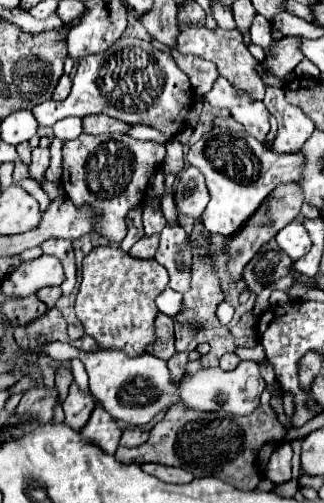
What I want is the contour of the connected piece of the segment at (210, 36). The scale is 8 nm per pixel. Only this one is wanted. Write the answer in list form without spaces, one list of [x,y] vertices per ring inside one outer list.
[[[185,25],[177,37],[177,49],[181,53],[193,53],[201,59],[209,59],[217,65],[217,71],[221,77],[229,79],[237,89],[247,93],[252,100],[262,101],[265,95],[265,86],[261,78],[254,70],[255,59],[247,51],[247,45],[243,43],[243,35],[239,31],[209,31],[205,27],[197,25]]]

